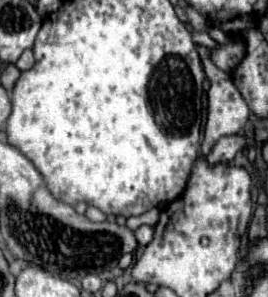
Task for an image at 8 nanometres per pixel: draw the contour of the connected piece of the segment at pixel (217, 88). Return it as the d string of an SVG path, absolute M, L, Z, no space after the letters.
M196 43L196 51L204 63L204 71L206 71L206 77L210 79L210 91L208 91L208 121L206 121L206 129L204 129L204 141L202 141L202 153L208 155L212 151L212 147L216 145L216 141L220 137L226 137L226 135L234 135L234 133L240 133L242 127L246 125L248 117L250 117L250 109L246 105L246 101L242 99L240 91L236 89L232 77L224 71L220 71L214 61L212 61L212 49L210 47L204 47L204 45L198 45Z

